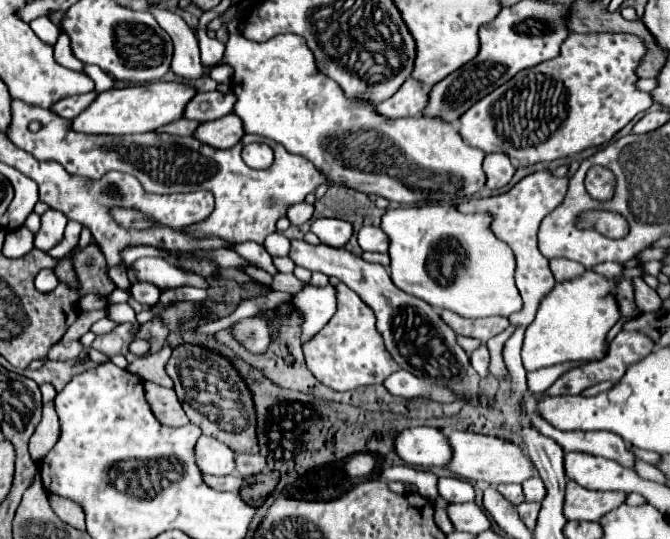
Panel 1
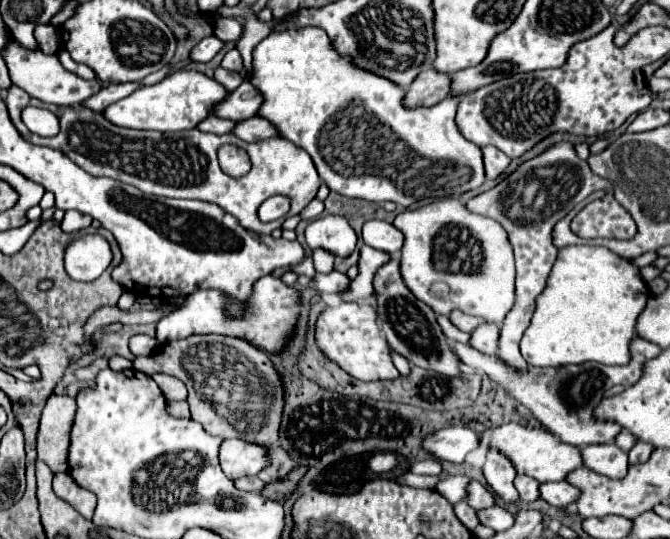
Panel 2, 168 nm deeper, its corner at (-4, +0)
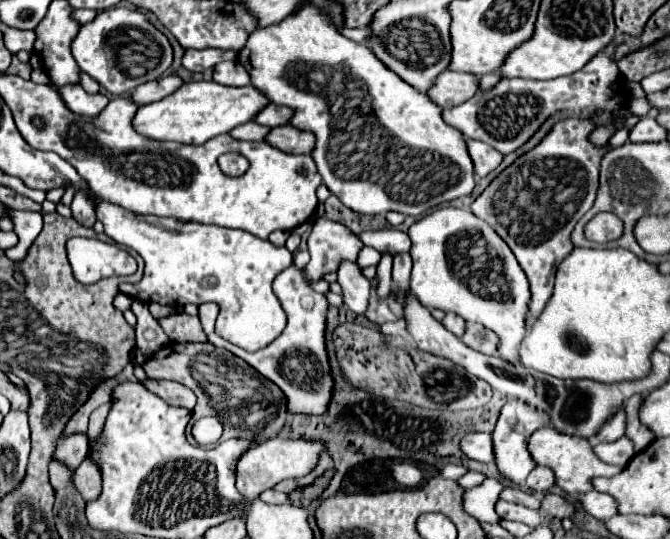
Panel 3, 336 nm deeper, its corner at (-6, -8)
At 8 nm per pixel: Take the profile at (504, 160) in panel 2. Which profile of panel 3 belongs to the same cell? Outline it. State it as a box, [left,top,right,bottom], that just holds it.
[465,138,503,178]

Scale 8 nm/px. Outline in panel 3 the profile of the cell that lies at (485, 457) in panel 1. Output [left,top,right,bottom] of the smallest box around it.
[529,426,621,496]

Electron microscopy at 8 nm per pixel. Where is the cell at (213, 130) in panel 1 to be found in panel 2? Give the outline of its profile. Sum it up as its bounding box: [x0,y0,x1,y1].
[231,116,277,142]

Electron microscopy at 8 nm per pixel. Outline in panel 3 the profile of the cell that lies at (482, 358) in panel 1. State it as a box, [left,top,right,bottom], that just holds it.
[463,324,497,356]

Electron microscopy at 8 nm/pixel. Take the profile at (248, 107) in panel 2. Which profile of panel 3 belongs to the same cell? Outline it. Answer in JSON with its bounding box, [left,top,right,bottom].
[255,104,293,128]

